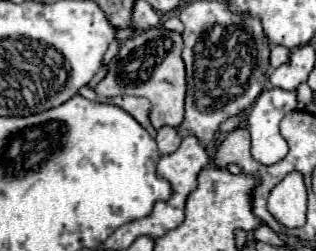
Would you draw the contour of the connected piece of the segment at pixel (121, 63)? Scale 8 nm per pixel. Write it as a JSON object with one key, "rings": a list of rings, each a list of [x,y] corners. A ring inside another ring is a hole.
{"rings":[[[166,28],[140,30],[120,44],[116,58],[108,64],[108,74],[94,88],[98,98],[140,96],[150,102],[150,122],[158,130],[162,126],[178,128],[184,120],[186,78],[182,62],[182,36]]]}

